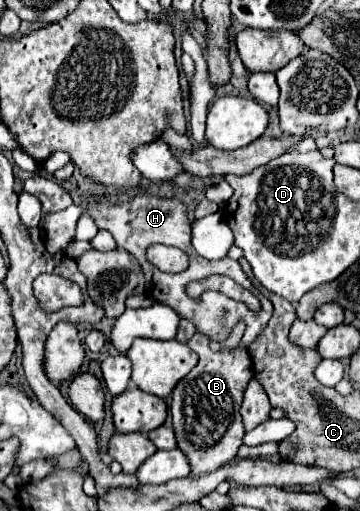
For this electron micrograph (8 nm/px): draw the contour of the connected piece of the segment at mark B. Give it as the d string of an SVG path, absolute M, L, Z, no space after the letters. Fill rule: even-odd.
M194 333L186 345L200 355L198 365L172 391L172 419L178 447L186 453L192 465L192 477L210 473L216 467L230 463L242 445L244 427L240 417L242 395L252 379L252 359L244 347L230 351L212 351L210 337Z

